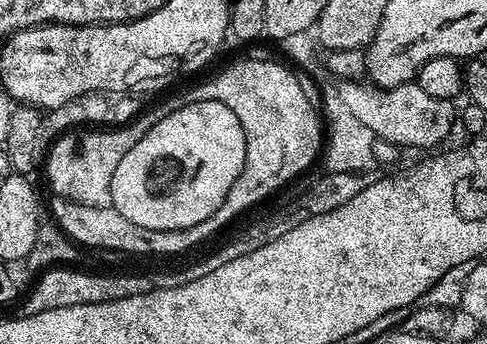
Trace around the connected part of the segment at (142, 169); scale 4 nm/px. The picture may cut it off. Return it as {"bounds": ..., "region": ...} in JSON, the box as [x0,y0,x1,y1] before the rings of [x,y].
{"bounds":[110,101,246,230],"region":[[[185,101],[177,110],[158,120],[158,124],[122,156],[110,180],[111,209],[122,212],[130,224],[147,230],[181,230],[202,224],[202,220],[214,216],[214,212],[222,208],[245,160],[246,136],[242,124],[238,124],[238,116],[234,116],[226,104]]]}

